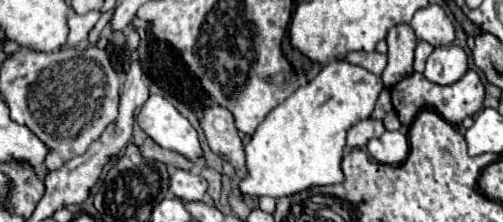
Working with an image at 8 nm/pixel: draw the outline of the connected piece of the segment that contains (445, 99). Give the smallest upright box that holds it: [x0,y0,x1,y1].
[391,70,485,126]

